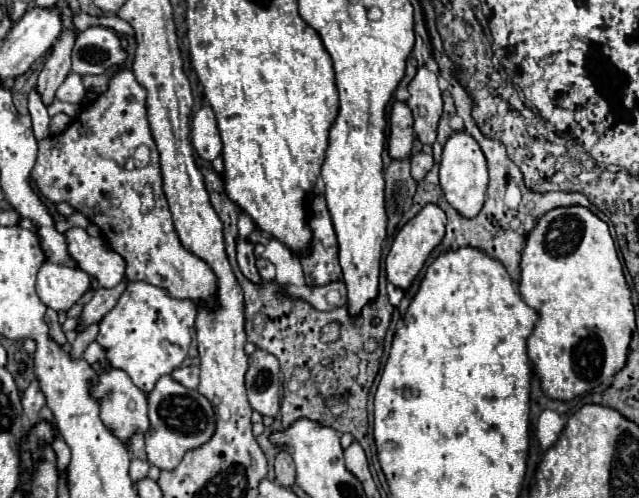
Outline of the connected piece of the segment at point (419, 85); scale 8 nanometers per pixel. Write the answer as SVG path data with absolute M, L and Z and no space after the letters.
M427 66L419 68L413 82L409 84L409 94L411 98L407 100L407 106L415 118L415 132L423 144L431 146L437 138L437 124L443 112L437 74Z

